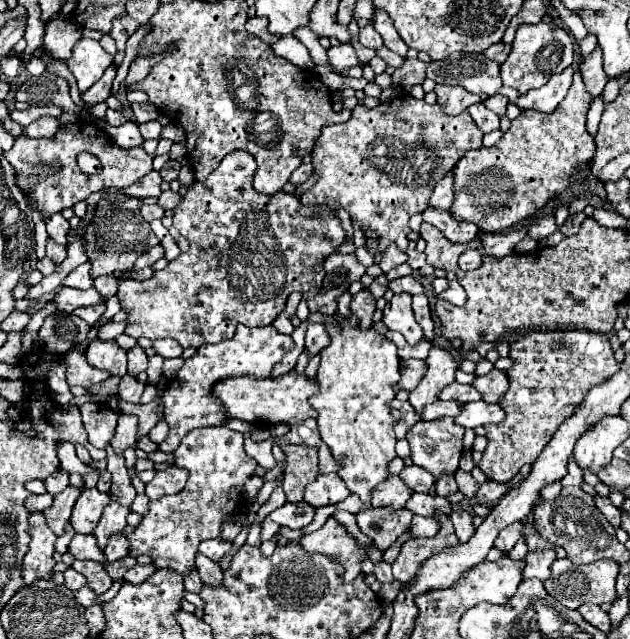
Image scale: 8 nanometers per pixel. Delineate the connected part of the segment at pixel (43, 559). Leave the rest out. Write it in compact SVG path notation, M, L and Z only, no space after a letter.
M41 512L29 516L31 524L31 542L29 542L29 552L23 558L23 580L25 584L33 584L37 578L47 576L53 566L53 544L57 540L55 532L49 530L45 516Z

